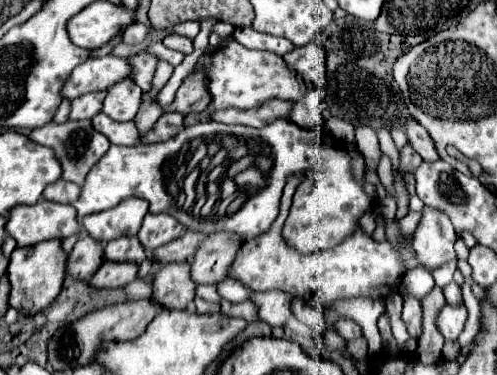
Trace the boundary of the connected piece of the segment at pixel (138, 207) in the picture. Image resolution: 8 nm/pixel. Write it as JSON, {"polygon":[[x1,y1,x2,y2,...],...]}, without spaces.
{"polygon":[[125,199,121,205,109,211,87,215,85,219,81,219,81,225,95,241,107,243,123,235,137,235,145,213,147,213,145,201]]}

